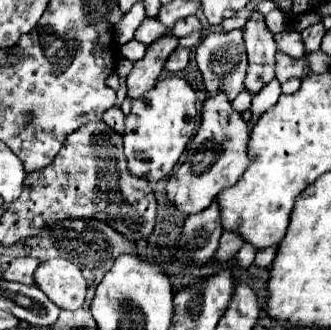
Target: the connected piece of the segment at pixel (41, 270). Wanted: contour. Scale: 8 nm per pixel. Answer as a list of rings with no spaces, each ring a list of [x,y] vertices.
[[[58,257],[54,261],[40,263],[34,273],[34,281],[46,297],[62,309],[74,311],[84,305],[88,283],[82,275],[82,267],[74,261]]]

